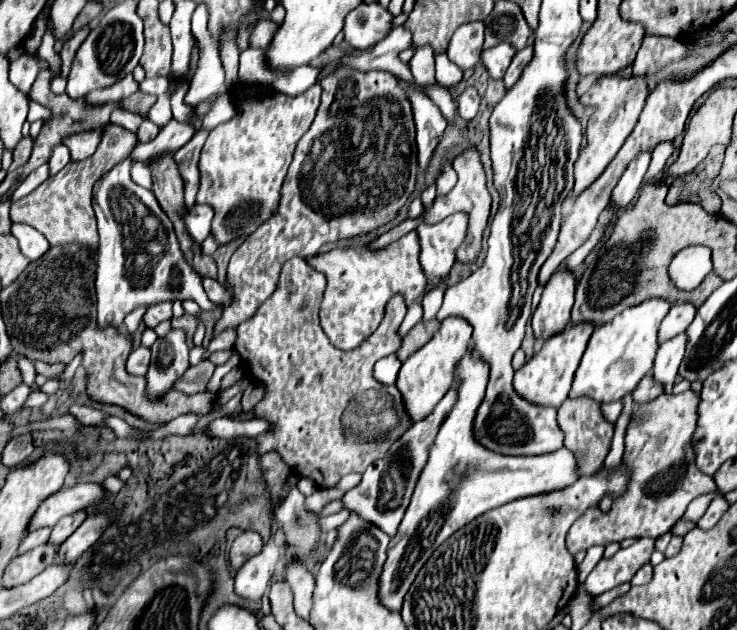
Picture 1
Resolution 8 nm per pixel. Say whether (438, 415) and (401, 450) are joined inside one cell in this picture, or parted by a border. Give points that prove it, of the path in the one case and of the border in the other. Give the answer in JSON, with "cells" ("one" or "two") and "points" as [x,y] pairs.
{"cells":"one","points":[[404,442]]}

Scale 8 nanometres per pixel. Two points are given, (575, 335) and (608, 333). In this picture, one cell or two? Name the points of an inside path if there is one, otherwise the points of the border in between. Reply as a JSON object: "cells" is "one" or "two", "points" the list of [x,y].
{"cells":"two","points":[[568,397],[575,372],[581,363],[594,327]]}

